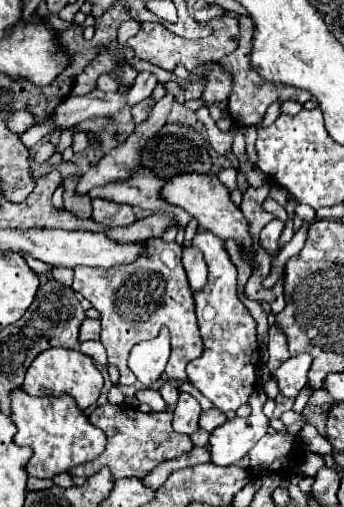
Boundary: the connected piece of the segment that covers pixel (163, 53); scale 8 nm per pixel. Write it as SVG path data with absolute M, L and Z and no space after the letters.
M219 17L213 19L209 23L215 33L209 35L207 39L181 39L175 33L167 31L161 23L141 23L141 29L135 37L127 39L127 45L133 49L135 57L141 61L149 61L161 69L173 71L177 63L183 63L187 69L193 69L199 63L207 63L207 61L221 61L227 53L233 53L233 49L237 49L237 41L239 41L239 23L235 17Z

